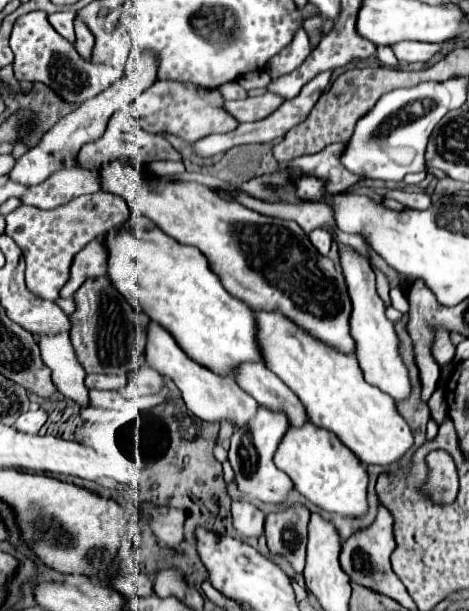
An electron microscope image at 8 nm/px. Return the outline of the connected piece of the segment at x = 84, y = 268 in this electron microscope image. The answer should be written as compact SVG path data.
M90 242L84 250L80 250L72 262L70 268L70 280L62 288L60 296L62 298L72 298L74 292L84 284L88 278L98 278L106 270L106 254L104 248L100 246L102 242Z

